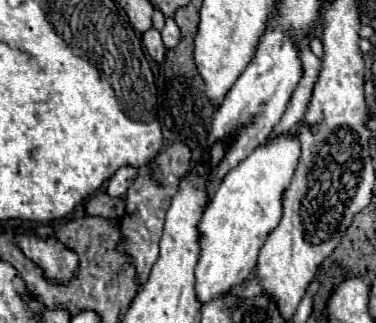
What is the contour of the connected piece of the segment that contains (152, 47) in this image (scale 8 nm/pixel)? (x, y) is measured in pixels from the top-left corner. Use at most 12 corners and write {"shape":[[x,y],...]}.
{"shape":[[155,28],[143,34],[143,46],[152,60],[163,62],[165,46]]}

